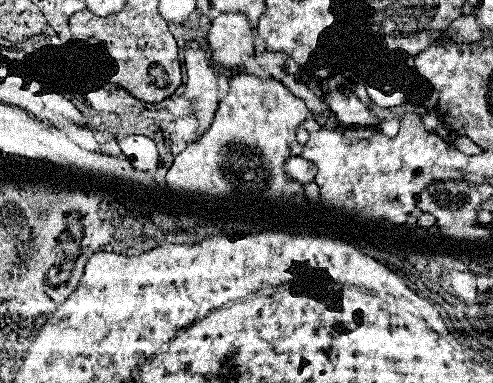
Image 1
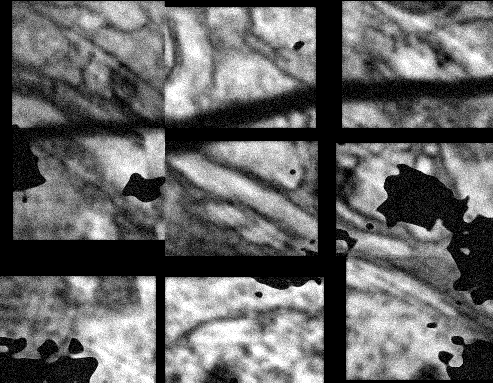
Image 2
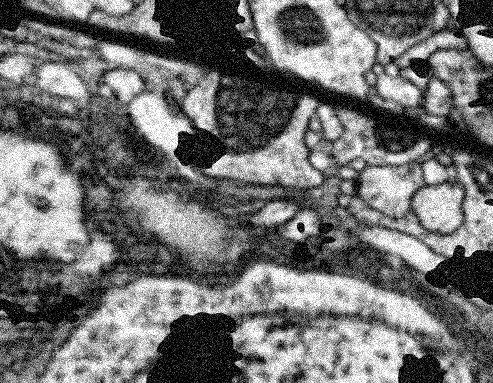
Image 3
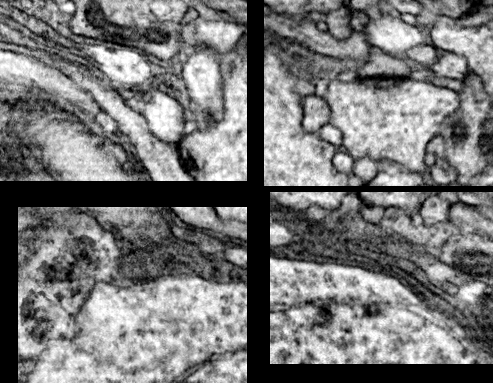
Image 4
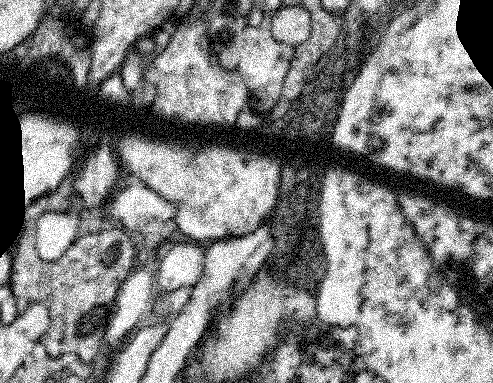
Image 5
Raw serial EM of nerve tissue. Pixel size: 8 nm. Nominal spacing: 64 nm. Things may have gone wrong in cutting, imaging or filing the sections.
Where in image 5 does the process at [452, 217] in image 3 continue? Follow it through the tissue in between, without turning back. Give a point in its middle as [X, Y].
[292, 25]

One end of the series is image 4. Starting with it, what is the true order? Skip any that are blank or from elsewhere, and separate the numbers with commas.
4, 5, 1, 2, 3

